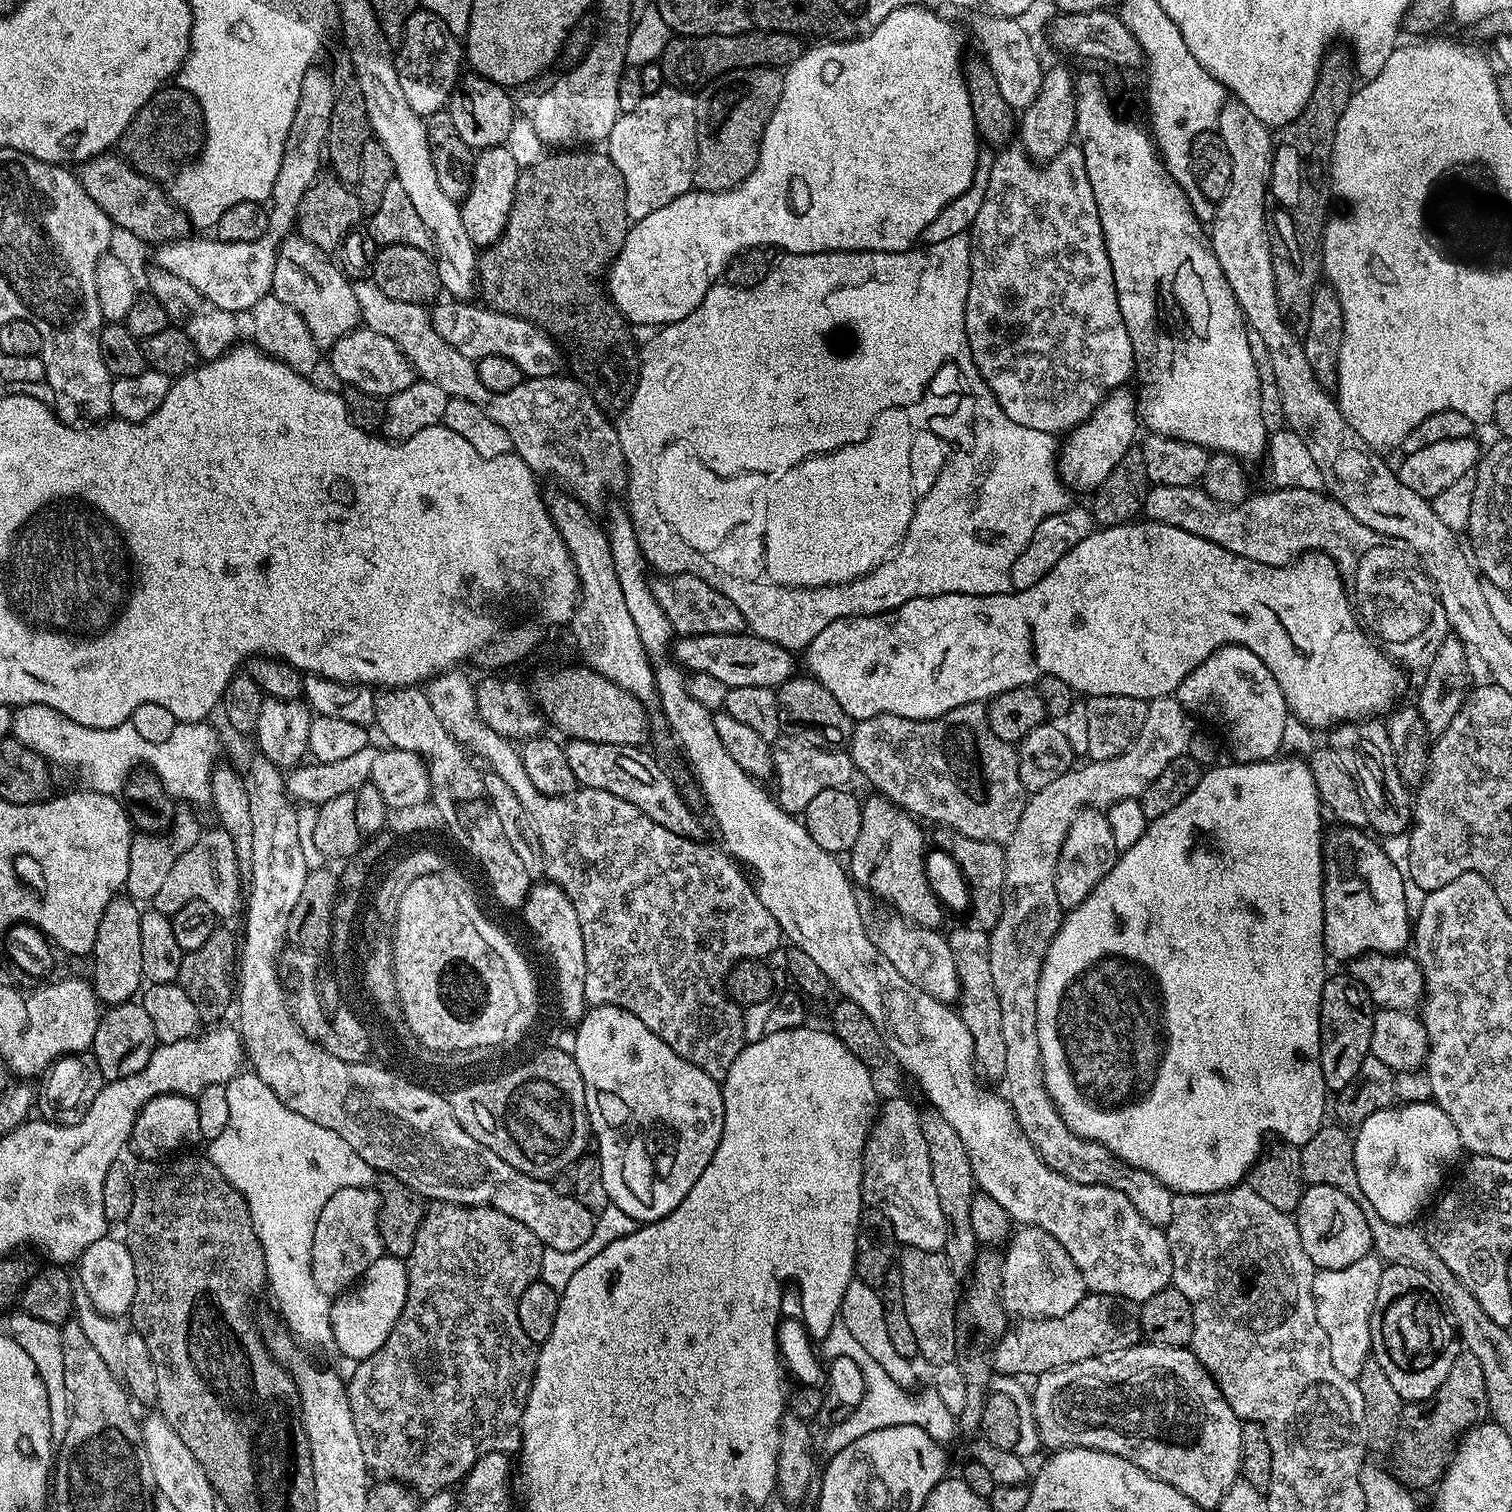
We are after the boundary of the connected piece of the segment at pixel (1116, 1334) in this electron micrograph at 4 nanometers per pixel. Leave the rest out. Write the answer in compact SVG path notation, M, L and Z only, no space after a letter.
M1086 1294L1070 1314L1047 1318L1024 1318L1013 1323L992 1350L992 1367L999 1375L1035 1378L1068 1364L1095 1360L1105 1353L1115 1354L1141 1343L1137 1305L1121 1296Z

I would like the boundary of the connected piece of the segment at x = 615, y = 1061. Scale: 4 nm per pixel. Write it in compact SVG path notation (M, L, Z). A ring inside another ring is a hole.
M597 1004L589 1007L574 1029L577 1042L575 1042L571 1054L576 1059L576 1065L582 1074L582 1082L586 1090L586 1110L588 1111L590 1132L594 1137L594 1148L602 1166L602 1186L606 1186L609 1201L616 1204L618 1210L626 1210L626 1214L630 1214L630 1218L634 1218L638 1222L660 1220L664 1216L668 1216L670 1210L674 1210L678 1206L678 1202L682 1202L682 1198L686 1198L686 1194L690 1194L690 1186L694 1186L694 1182L698 1182L702 1170L706 1170L710 1158L714 1158L714 1150L718 1150L718 1142L722 1138L724 1129L724 1093L721 1085L714 1078L710 1078L710 1074L706 1074L706 1070L702 1070L698 1066L686 1062L686 1058L674 1054L674 1050L670 1050L670 1046L666 1046L666 1042L662 1042L662 1038L658 1038L658 1034L654 1034L650 1030L650 1026L646 1026L639 1018L634 1018L634 1014L613 1004Z

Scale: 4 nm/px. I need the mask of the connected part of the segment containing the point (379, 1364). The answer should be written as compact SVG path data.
M432 1202L427 1205L422 1222L418 1226L418 1238L414 1238L414 1250L410 1250L406 1261L408 1266L408 1285L406 1286L406 1302L402 1306L402 1314L398 1318L398 1322L394 1322L394 1330L390 1330L390 1334L386 1338L386 1342L382 1342L382 1346L378 1346L378 1350L374 1350L374 1354L367 1356L365 1360L359 1361L355 1365L356 1368L352 1372L352 1377L347 1377L346 1387L349 1400L350 1412L353 1415L355 1429L358 1432L358 1439L362 1444L362 1454L365 1455L365 1464L369 1473L377 1481L396 1480L400 1484L405 1484L411 1488L417 1497L427 1498L455 1489L457 1485L463 1481L468 1472L474 1466L474 1462L478 1462L478 1458L482 1458L482 1454L490 1454L491 1452L506 1452L516 1454L520 1451L520 1438L522 1426L522 1414L526 1410L526 1402L528 1395L532 1389L532 1379L536 1373L536 1354L538 1346L530 1338L526 1338L526 1333L522 1331L522 1322L518 1322L518 1298L522 1298L522 1290L526 1290L526 1286L530 1286L536 1280L540 1279L540 1267L542 1266L542 1254L544 1253L544 1245L540 1243L537 1236L526 1226L522 1226L522 1222L518 1222L518 1218L510 1218L510 1214L502 1214L493 1208L474 1208L471 1204L446 1204L443 1202Z

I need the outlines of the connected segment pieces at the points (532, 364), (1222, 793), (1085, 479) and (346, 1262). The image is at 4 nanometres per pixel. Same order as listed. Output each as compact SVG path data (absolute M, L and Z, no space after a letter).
M448 298L445 301L445 304L436 302L431 305L432 325L434 330L438 330L438 334L442 334L445 342L450 342L450 346L454 346L454 350L458 350L458 354L466 354L466 358L474 361L490 358L490 354L498 354L498 358L510 358L510 362L514 362L514 366L518 366L518 370L522 370L525 377L528 378L555 376L561 371L561 345L549 336L539 324L531 324L528 320L511 316L509 312L495 312L493 308L481 306L476 302L461 302L455 298Z
M1273 758L1270 760L1259 760L1253 764L1241 764L1231 762L1232 764L1221 763L1219 766L1212 766L1201 775L1198 786L1190 790L1190 795L1174 810L1169 810L1162 814L1162 818L1151 821L1148 829L1134 842L1134 846L1123 849L1117 855L1116 865L1094 886L1094 890L1077 908L1067 909L1063 913L1058 934L1050 942L1046 950L1046 958L1042 962L1042 974L1038 978L1038 1046L1040 1047L1040 1057L1044 1067L1044 1085L1046 1086L1050 1098L1056 1103L1056 1108L1062 1114L1066 1126L1074 1134L1078 1134L1087 1140L1098 1142L1106 1146L1112 1155L1119 1160L1125 1160L1130 1166L1146 1170L1158 1178L1166 1187L1171 1188L1173 1193L1182 1192L1192 1194L1206 1194L1207 1192L1221 1192L1227 1188L1235 1188L1247 1177L1253 1164L1260 1159L1262 1149L1265 1147L1264 1135L1267 1132L1273 1132L1276 1136L1281 1136L1281 1141L1287 1142L1293 1146L1303 1146L1325 1123L1324 1117L1324 1096L1326 1089L1324 1086L1324 1075L1320 1065L1320 999L1322 998L1322 986L1326 979L1324 972L1324 960L1326 953L1324 951L1324 837L1326 827L1324 820L1320 817L1322 805L1320 796L1314 786L1312 772L1308 769L1307 763L1300 758L1284 758L1280 760Z
M1122 387L1109 392L1087 420L1063 437L1058 448L1058 471L1069 489L1095 490L1099 484L1106 482L1110 470L1114 470L1114 466L1118 466L1118 462L1135 445L1132 443L1136 440L1136 424L1138 428L1138 400L1128 391L1127 387Z
M375 1187L338 1190L322 1214L318 1214L318 1226L314 1226L314 1242L310 1250L310 1266L314 1282L322 1294L335 1298L347 1292L378 1258L385 1255L382 1238L378 1234L378 1210L380 1196Z

